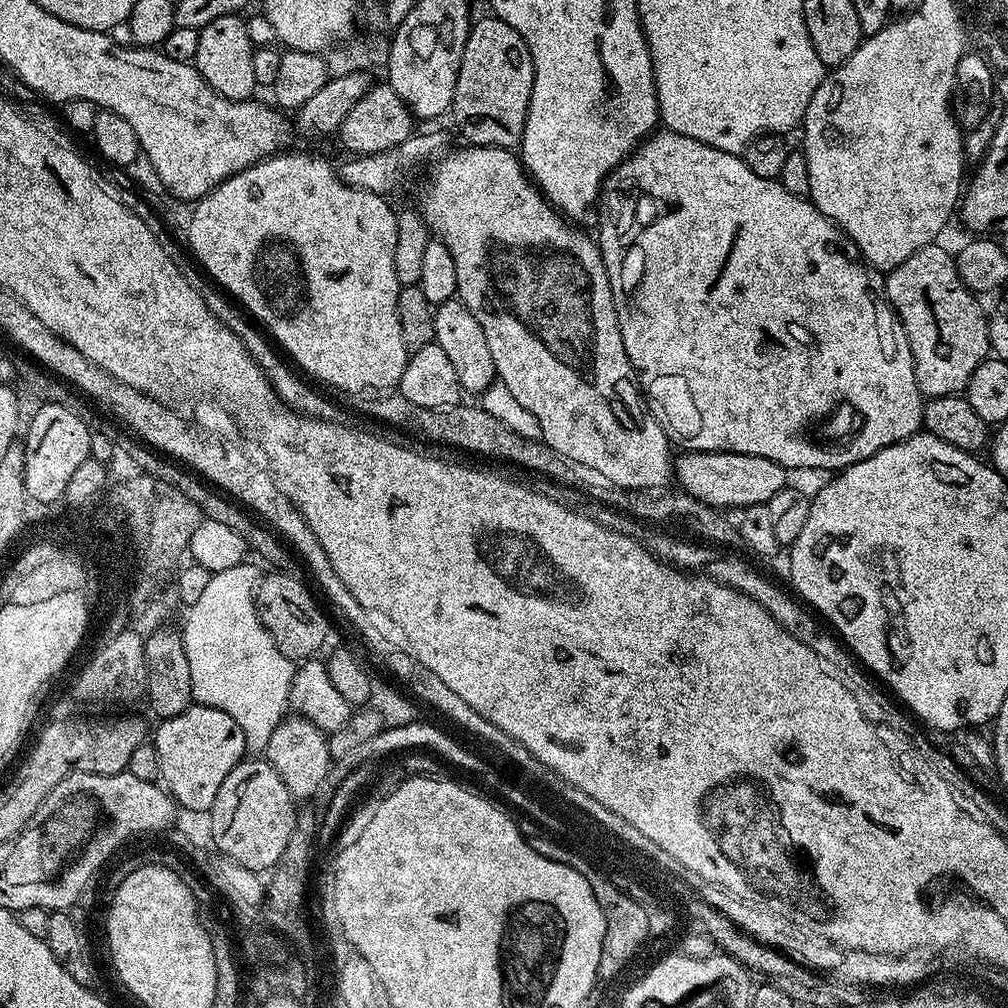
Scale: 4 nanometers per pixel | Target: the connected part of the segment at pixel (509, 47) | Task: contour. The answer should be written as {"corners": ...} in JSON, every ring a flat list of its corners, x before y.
{"corners":[[488,14,485,20,477,19,468,29,468,41,458,70,458,82,454,90,450,116,456,119,457,130,468,139,465,141,469,145,482,148,515,149,524,133,533,86,534,66,530,58,530,50,522,34,518,34,514,26,502,22,495,14]]}

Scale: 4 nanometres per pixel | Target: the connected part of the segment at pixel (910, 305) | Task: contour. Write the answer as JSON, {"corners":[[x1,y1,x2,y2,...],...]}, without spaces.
{"corners":[[933,242,922,246,922,250,910,254,906,262,891,269,887,276,882,287,892,311,896,314,896,319,900,322,900,327,904,329,904,337,912,351,914,374,921,393,928,398,963,393,974,370,978,370,983,360,989,359,991,344,988,333,989,317,984,314,983,306,976,301,979,300,977,293,970,291,962,282,956,269,955,255,951,251,948,253,940,242]]}

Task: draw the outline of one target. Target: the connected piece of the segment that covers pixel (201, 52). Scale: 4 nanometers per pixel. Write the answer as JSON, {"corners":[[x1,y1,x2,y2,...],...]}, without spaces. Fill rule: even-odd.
{"corners":[[243,15,218,17,200,29,198,38,198,54,194,61,200,77,215,92,231,100,253,99,258,85,254,78,254,45,250,42,250,34,246,34]]}

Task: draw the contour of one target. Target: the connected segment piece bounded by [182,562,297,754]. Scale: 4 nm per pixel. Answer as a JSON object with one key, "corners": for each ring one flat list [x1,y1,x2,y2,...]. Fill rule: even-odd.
{"corners":[[251,562,230,566,230,570,213,572,198,602,187,605,188,617,182,627,186,659,190,661,193,701,214,710,222,710,222,714,230,714,230,718,242,726,245,749,252,754,263,753,270,742,270,734,274,734,280,721,285,719,290,708,290,686,297,669,294,661,278,650,275,638,269,634,256,613,256,590,261,579,262,572]]}

